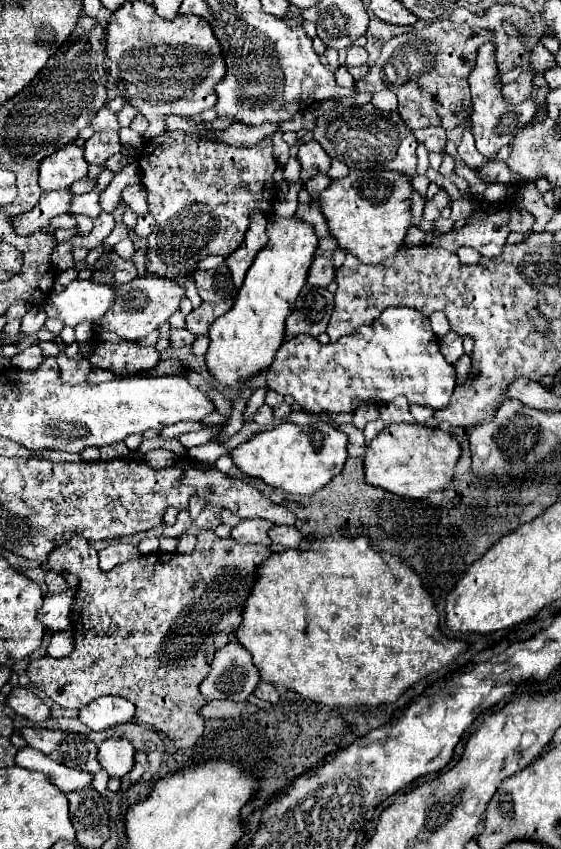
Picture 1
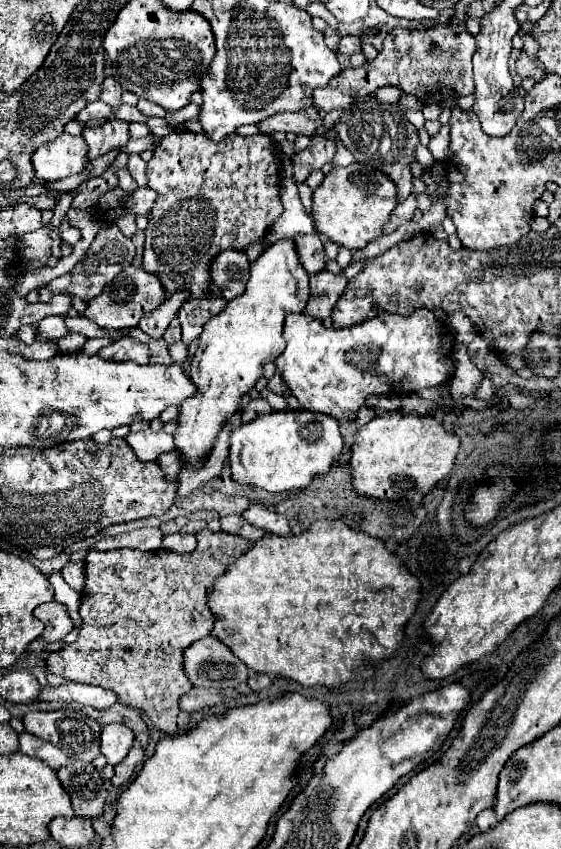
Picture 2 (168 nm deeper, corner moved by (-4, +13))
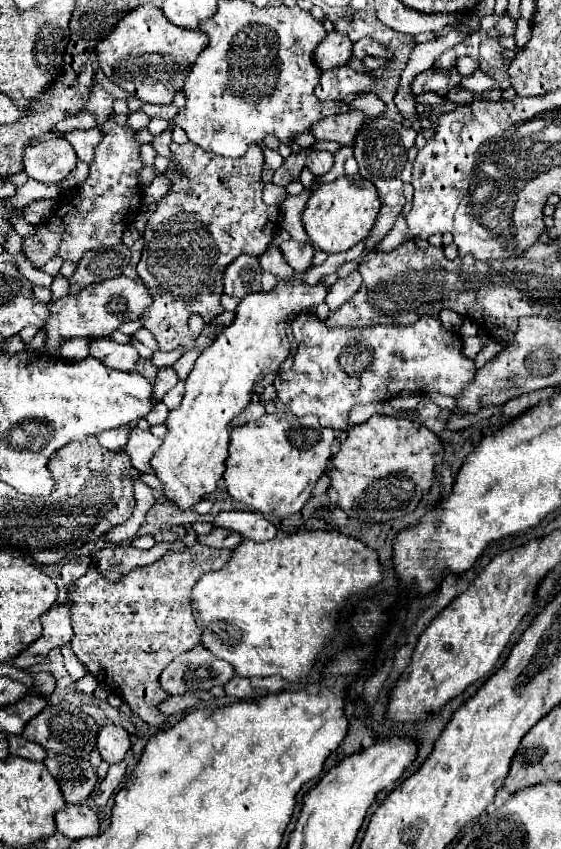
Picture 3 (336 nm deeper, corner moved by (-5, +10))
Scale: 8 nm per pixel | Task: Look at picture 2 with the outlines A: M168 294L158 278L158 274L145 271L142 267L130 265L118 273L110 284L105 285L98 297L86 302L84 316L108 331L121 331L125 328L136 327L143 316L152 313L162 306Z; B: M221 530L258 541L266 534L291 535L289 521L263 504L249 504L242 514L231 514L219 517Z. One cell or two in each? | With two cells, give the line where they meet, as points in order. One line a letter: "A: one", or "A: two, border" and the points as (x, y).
A: one
B: two, border (242, 514), (241, 516), (249, 524), (261, 528), (266, 533)

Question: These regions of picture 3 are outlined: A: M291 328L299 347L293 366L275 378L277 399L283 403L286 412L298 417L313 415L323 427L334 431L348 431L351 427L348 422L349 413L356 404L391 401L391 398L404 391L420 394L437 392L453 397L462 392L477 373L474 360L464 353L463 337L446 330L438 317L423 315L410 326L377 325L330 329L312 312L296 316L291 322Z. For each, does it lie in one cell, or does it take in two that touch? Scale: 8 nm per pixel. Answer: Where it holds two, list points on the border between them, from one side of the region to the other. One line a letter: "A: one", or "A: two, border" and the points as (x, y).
A: one

